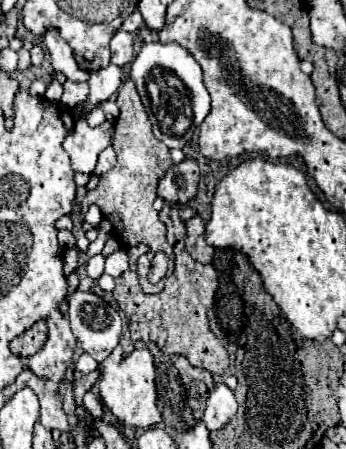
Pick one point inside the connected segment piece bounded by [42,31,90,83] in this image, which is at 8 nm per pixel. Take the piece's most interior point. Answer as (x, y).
(61, 57)

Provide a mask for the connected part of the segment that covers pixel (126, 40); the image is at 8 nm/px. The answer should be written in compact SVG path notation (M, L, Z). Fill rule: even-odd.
M118 31L112 41L110 41L110 51L112 51L112 63L122 67L126 63L132 63L134 59L134 47L132 47L132 33L128 31Z

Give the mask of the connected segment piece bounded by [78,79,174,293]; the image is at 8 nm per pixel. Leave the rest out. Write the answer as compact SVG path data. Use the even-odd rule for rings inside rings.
M130 79L124 81L124 85L118 89L116 105L120 107L120 115L116 117L116 123L114 123L112 145L116 149L118 161L108 173L104 173L100 177L98 187L94 191L88 191L86 197L80 201L78 215L84 221L88 207L96 205L100 209L100 213L104 215L104 219L108 219L112 223L112 233L124 247L134 247L138 243L146 243L150 247L150 253L146 257L138 259L140 287L144 293L160 293L164 289L164 279L156 285L152 285L148 281L148 269L150 269L152 255L158 251L164 251L170 255L170 261L172 261L174 253L166 241L166 227L158 219L158 211L152 207L152 203L158 197L156 195L158 181L164 177L164 171L168 171L168 167L172 167L174 163L170 157L170 149L164 147L164 143L160 143L152 135L152 123L148 119L148 113L144 111L138 91Z

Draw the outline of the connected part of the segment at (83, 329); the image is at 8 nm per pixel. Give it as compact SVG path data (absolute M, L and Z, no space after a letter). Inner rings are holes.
M76 291L70 299L70 309L68 309L68 319L72 325L72 333L76 335L80 347L98 363L102 363L112 349L118 345L120 335L122 335L122 319L114 307L110 307L104 299L100 299L92 291Z

